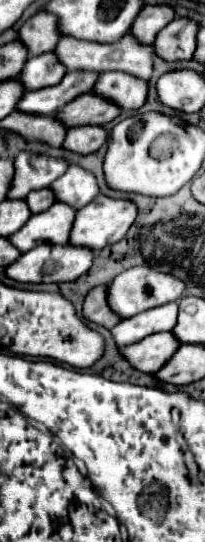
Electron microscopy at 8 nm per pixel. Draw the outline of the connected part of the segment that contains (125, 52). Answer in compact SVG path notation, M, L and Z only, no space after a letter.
M127 33L125 37L121 37L121 41L117 41L113 45L99 45L99 43L89 43L89 41L77 41L73 37L61 37L57 41L53 53L57 53L57 59L65 65L67 71L93 71L93 73L123 71L123 73L129 73L131 77L145 79L145 81L151 77L151 71L153 71L151 57L155 55L153 47L137 45L137 41L133 41L131 33Z

